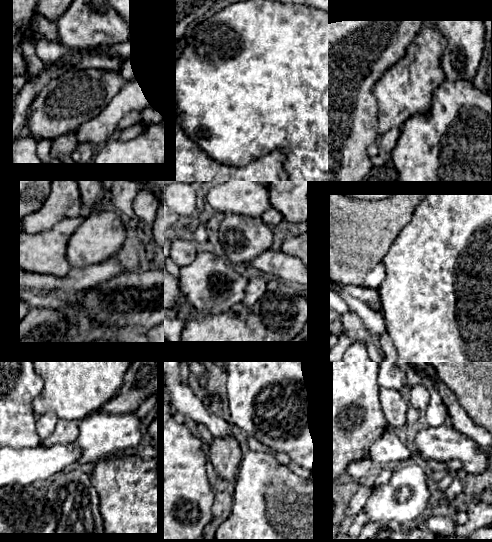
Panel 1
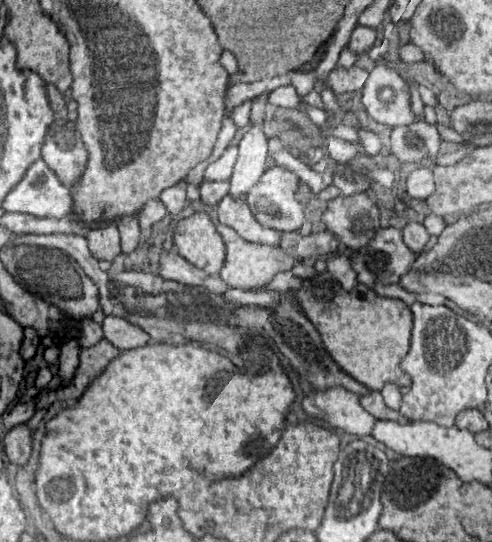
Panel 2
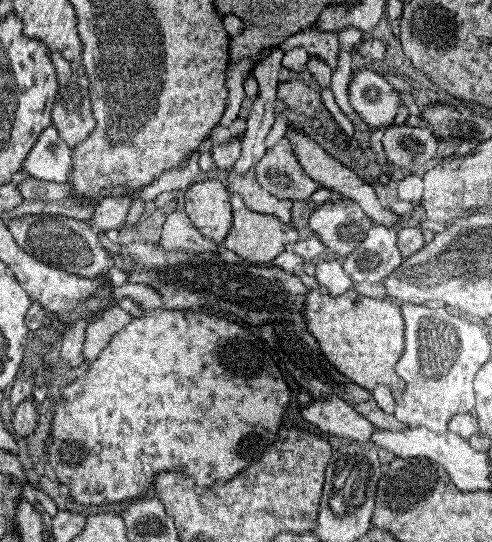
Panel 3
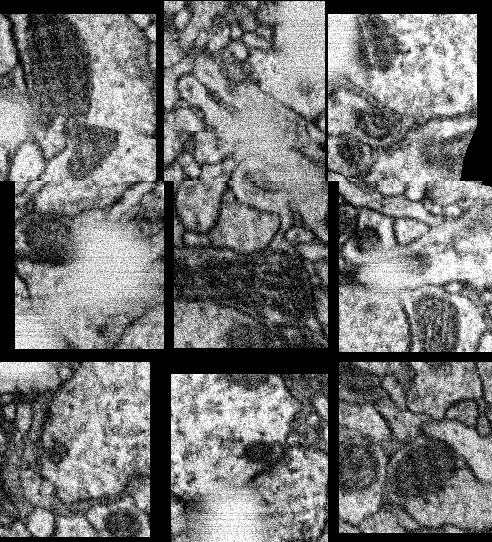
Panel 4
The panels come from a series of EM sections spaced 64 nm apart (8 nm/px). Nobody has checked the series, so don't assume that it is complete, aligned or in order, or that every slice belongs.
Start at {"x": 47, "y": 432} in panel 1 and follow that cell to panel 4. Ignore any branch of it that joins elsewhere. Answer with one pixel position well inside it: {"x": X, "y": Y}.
{"x": 390, "y": 384}

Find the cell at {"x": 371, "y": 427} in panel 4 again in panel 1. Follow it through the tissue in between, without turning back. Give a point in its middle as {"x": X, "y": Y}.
{"x": 99, "y": 434}

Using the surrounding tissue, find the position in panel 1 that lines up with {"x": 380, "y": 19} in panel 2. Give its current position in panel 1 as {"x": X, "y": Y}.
{"x": 406, "y": 381}

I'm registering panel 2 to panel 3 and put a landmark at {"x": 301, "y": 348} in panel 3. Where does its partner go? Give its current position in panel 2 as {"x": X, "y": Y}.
{"x": 309, "y": 345}

